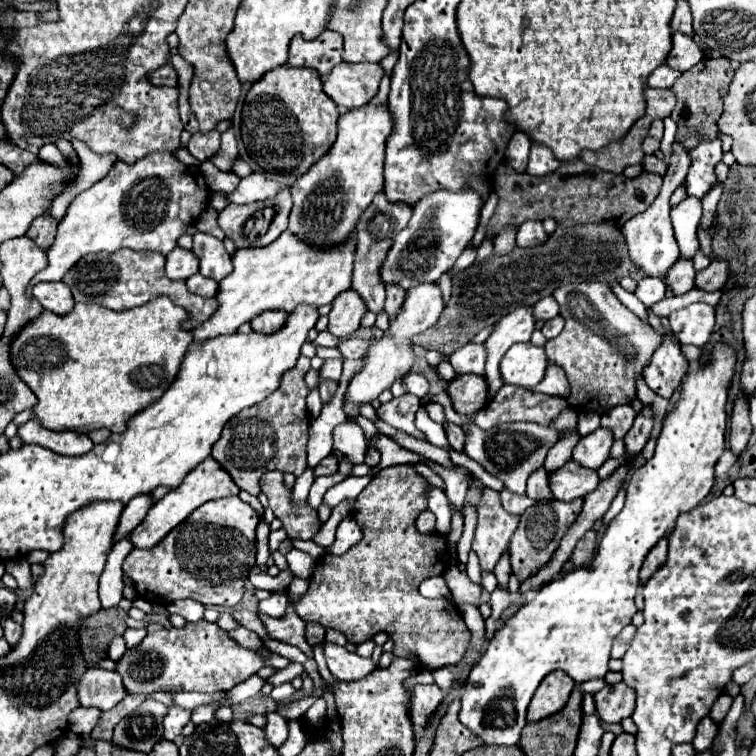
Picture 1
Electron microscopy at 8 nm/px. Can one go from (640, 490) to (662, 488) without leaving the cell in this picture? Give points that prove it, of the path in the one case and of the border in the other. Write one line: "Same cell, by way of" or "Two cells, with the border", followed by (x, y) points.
Same cell, by way of (651, 490)

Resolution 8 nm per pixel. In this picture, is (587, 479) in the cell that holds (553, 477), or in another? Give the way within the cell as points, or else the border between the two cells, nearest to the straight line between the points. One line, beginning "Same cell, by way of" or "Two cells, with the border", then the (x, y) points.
Same cell, by way of (570, 481)

